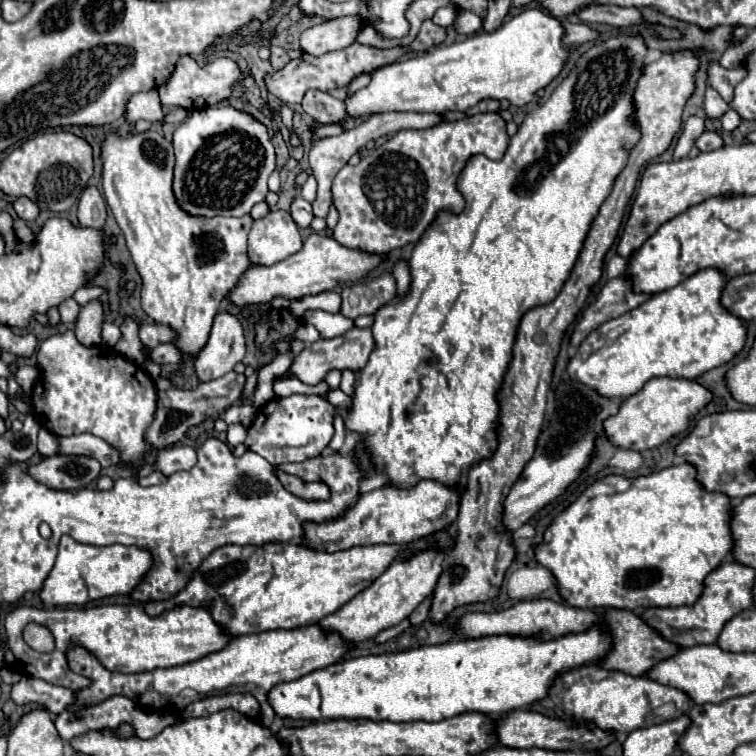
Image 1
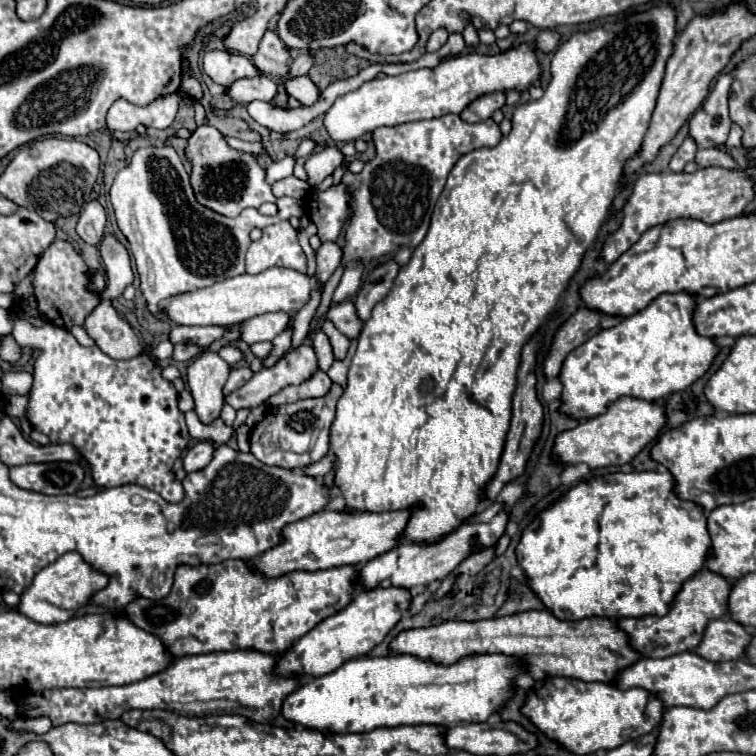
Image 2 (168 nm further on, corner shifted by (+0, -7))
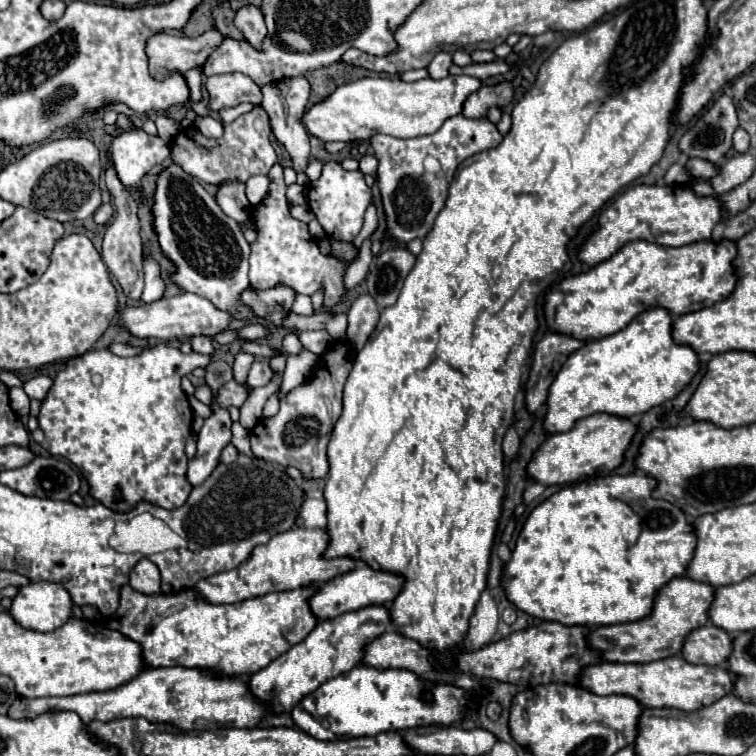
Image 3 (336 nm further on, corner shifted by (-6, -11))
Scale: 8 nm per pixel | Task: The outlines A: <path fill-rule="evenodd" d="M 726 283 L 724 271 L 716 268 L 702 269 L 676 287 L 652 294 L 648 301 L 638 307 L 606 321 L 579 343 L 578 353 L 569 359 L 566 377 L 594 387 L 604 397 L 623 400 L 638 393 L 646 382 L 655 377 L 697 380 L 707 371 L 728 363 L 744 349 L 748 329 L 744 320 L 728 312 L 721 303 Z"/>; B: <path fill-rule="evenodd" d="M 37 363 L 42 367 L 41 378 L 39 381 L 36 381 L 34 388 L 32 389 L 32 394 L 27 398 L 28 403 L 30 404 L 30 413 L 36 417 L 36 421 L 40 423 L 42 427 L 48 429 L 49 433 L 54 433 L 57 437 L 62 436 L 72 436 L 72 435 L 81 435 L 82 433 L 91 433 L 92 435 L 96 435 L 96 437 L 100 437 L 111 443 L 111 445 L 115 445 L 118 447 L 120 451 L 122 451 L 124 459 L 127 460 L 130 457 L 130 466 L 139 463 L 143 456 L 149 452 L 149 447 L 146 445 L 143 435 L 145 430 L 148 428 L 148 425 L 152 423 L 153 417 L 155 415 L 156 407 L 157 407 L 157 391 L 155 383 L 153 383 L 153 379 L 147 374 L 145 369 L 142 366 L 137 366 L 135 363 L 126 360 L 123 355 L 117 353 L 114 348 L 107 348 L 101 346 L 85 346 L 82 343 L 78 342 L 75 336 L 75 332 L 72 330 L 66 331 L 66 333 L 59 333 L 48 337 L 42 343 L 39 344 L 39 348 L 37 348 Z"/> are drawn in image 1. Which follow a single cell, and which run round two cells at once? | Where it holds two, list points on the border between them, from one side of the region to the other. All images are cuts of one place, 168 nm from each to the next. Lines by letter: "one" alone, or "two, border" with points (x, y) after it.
A: one
B: one

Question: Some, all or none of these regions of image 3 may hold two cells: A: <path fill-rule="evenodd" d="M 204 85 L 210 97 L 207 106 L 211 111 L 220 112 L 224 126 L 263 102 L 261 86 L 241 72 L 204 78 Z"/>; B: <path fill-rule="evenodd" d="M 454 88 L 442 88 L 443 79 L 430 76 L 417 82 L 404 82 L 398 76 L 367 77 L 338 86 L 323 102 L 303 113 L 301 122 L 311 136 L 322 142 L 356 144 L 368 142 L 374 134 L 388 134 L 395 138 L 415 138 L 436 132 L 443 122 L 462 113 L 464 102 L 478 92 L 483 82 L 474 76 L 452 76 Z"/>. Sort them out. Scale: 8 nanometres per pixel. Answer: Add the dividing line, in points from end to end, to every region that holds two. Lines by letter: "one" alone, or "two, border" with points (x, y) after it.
A: two, border (254, 105), (251, 102), (244, 101), (231, 107), (224, 107), (219, 111)
B: one

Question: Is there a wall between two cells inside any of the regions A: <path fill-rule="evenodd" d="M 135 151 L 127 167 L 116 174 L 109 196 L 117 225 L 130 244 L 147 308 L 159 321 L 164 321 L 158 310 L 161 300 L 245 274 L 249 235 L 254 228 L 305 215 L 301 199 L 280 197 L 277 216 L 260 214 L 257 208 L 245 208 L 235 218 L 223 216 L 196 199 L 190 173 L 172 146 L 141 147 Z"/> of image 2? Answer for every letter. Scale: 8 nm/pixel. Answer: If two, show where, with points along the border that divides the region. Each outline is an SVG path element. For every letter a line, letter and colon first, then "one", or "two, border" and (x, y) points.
A: one

